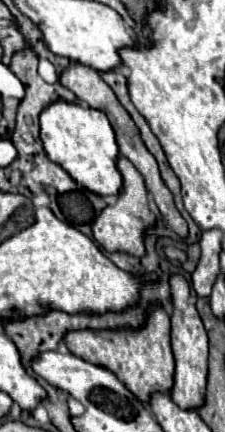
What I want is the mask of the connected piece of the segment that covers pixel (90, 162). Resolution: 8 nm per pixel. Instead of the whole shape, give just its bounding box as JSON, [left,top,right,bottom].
[40,100,122,196]

